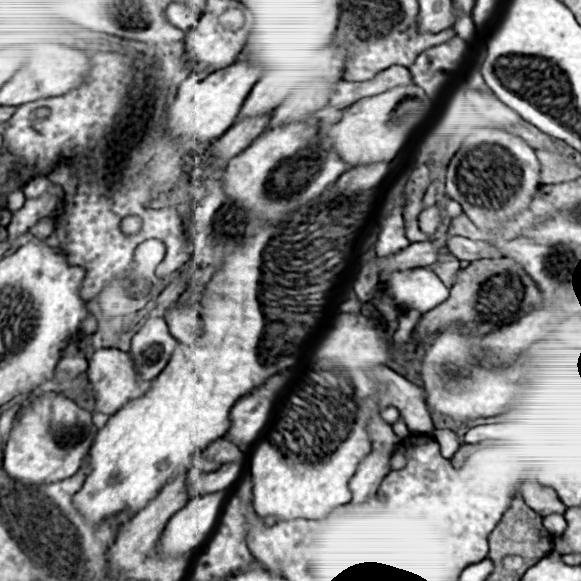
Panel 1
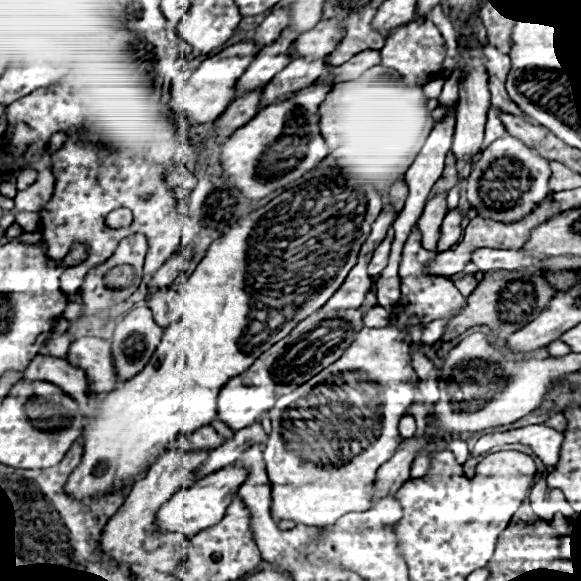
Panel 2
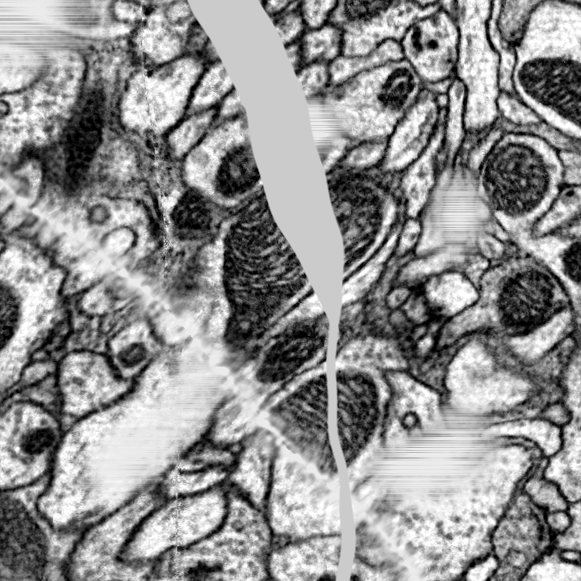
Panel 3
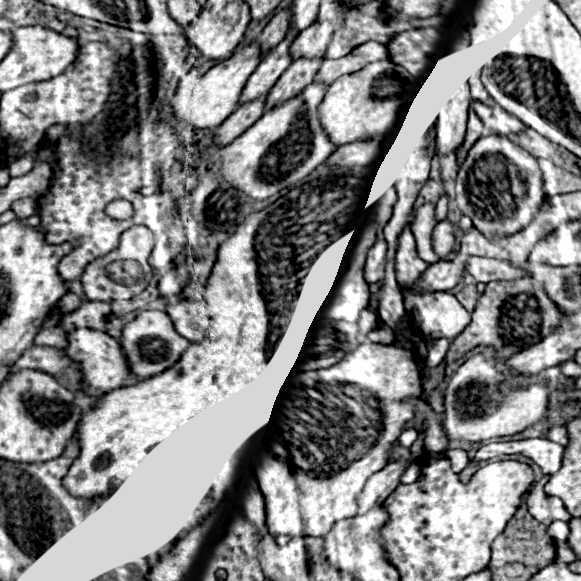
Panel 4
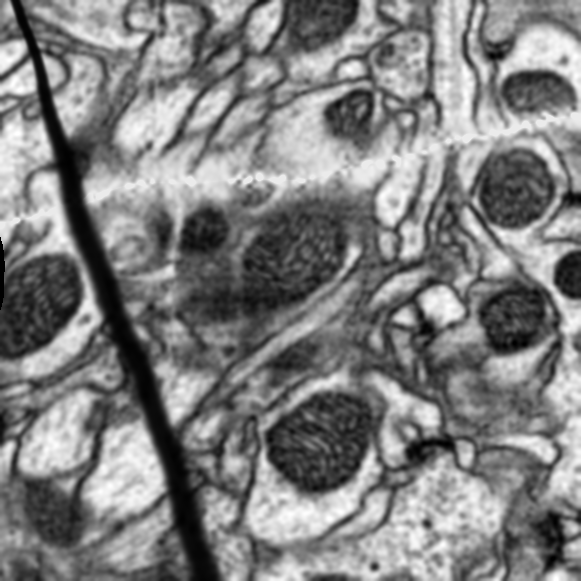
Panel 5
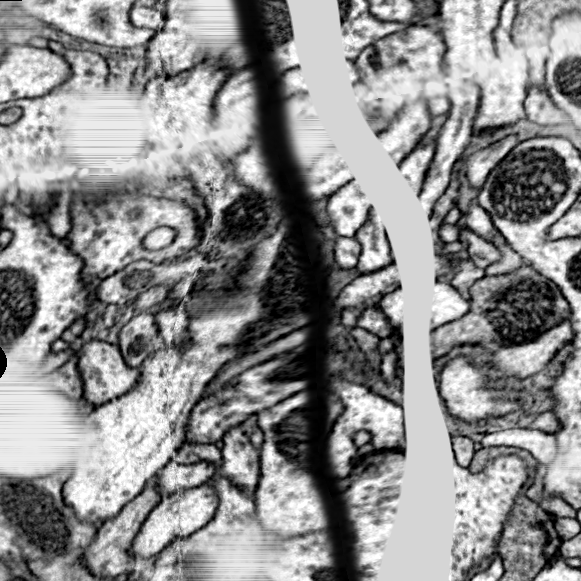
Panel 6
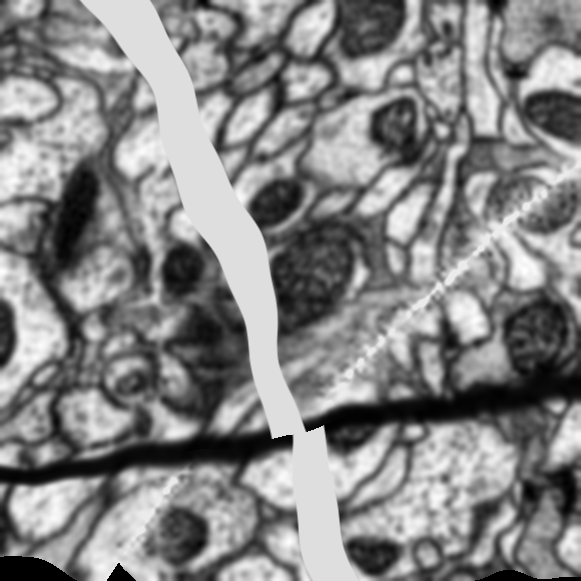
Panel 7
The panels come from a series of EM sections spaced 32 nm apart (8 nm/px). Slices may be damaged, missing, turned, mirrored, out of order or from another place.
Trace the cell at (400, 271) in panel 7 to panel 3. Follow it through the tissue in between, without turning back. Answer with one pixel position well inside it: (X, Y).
(409, 237)

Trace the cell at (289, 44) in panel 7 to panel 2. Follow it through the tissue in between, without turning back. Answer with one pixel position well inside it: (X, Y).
(309, 9)

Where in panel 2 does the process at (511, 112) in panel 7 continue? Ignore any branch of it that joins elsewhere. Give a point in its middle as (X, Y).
(517, 128)

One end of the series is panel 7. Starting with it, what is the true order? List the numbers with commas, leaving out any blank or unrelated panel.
7, 5, 6, 3, 1, 4, 2

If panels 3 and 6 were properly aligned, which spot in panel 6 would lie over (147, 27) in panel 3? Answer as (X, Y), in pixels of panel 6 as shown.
(164, 31)

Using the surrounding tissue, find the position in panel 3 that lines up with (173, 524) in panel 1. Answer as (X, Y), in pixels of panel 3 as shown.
(149, 525)

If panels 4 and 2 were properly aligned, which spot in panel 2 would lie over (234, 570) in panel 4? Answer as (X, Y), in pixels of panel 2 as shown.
(231, 553)

